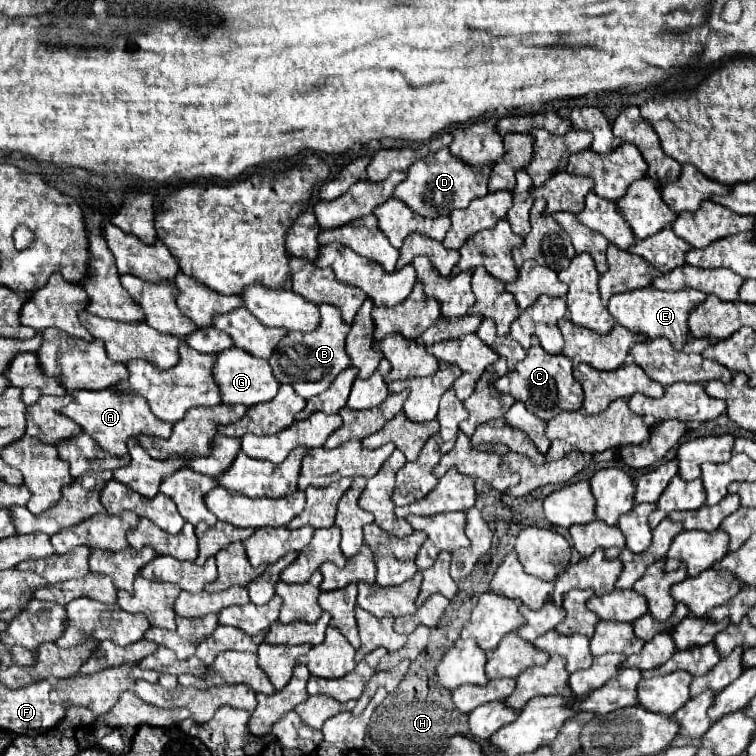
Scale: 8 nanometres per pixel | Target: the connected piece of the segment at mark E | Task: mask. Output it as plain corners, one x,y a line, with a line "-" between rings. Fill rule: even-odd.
645,287
645,289
635,289
635,291
625,291
619,295
613,295
609,299
609,313
615,317
617,323
621,323
623,327
643,333
651,339
655,337
665,337
671,341
671,345
675,349
681,349
685,345
685,341
689,339
689,329
687,329
687,315
689,311
701,303
707,295
695,289
679,289
679,291
657,291
653,287

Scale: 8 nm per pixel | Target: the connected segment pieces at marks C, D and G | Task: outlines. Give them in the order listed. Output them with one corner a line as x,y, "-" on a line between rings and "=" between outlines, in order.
533,337
527,357
517,363
517,367
495,381
499,393
511,395
515,401
523,401
525,407
541,421
551,421
563,411
579,411
583,405
583,389
573,377
573,365
565,355
549,355
541,349
537,337
=
445,147
437,153
431,153
427,159
417,161
417,165
407,171
405,181
395,187
393,197
403,201
409,209
413,209
413,213
421,217
441,217
449,215
453,209
465,209
477,197
485,197
489,173
491,165
485,169
471,169
457,161
=
229,347
221,353
217,353
213,377
221,389
221,403
225,403
225,405
241,403
245,407
251,407
257,403
265,403
265,401
271,401
279,389
279,383
275,381
269,363
265,359
257,359
237,347

